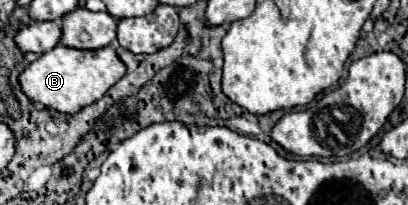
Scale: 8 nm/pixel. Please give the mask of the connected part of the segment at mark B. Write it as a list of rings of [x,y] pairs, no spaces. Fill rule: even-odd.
[[[56,45],[54,49],[40,55],[34,63],[30,63],[18,75],[18,83],[32,103],[40,103],[46,109],[60,113],[76,113],[82,107],[98,101],[124,73],[124,63],[108,47],[98,51],[80,51]]]

